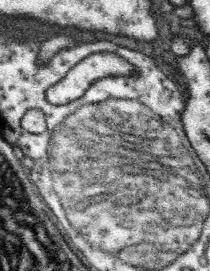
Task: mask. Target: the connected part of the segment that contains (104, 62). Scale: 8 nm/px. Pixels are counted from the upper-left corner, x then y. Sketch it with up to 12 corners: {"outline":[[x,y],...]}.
{"outline":[[98,52],[71,68],[46,97],[56,105],[81,98],[103,78],[137,78],[137,67]]}

